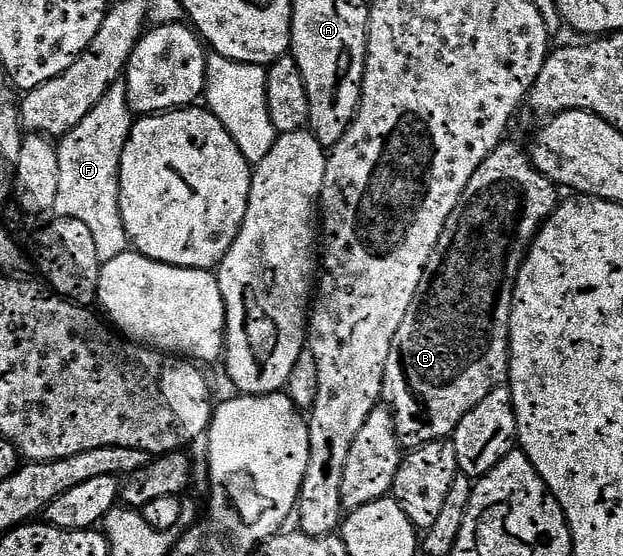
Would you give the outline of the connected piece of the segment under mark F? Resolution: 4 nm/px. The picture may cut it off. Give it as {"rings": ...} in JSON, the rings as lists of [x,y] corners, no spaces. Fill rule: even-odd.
{"rings":[[[120,82],[81,118],[81,122],[58,141],[61,182],[54,211],[89,226],[101,261],[117,258],[129,250],[129,239],[119,205],[119,167],[125,142],[131,133],[133,113],[127,101],[127,85]]]}

